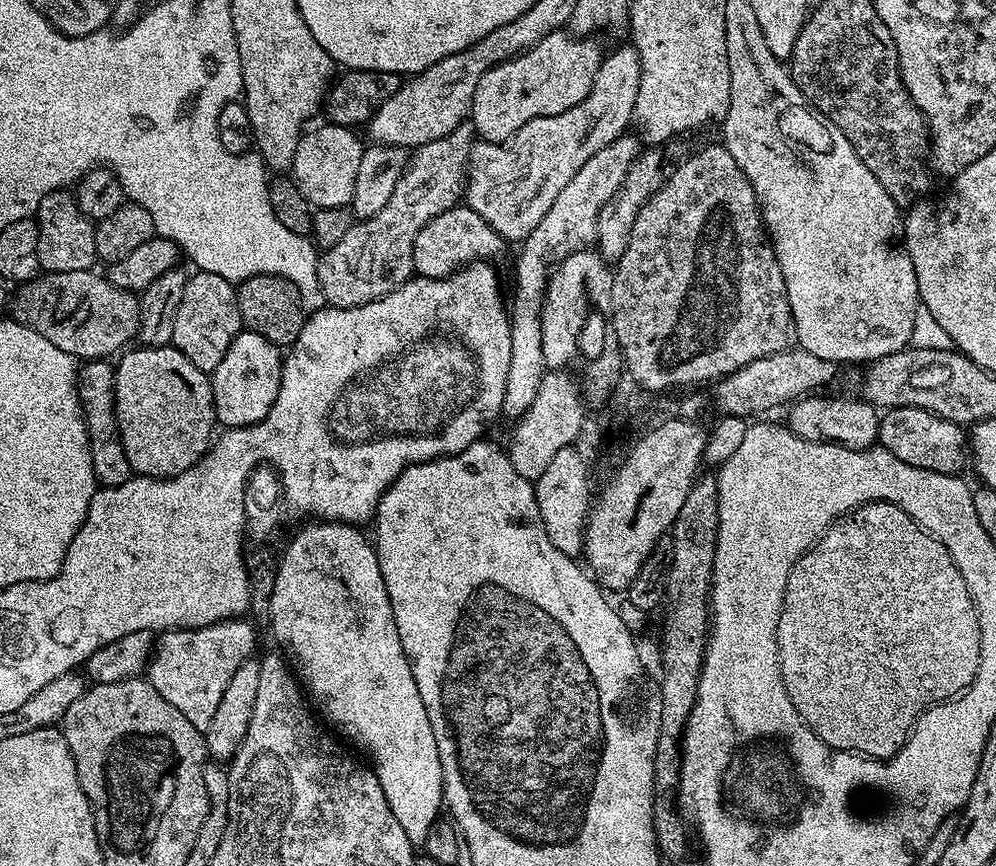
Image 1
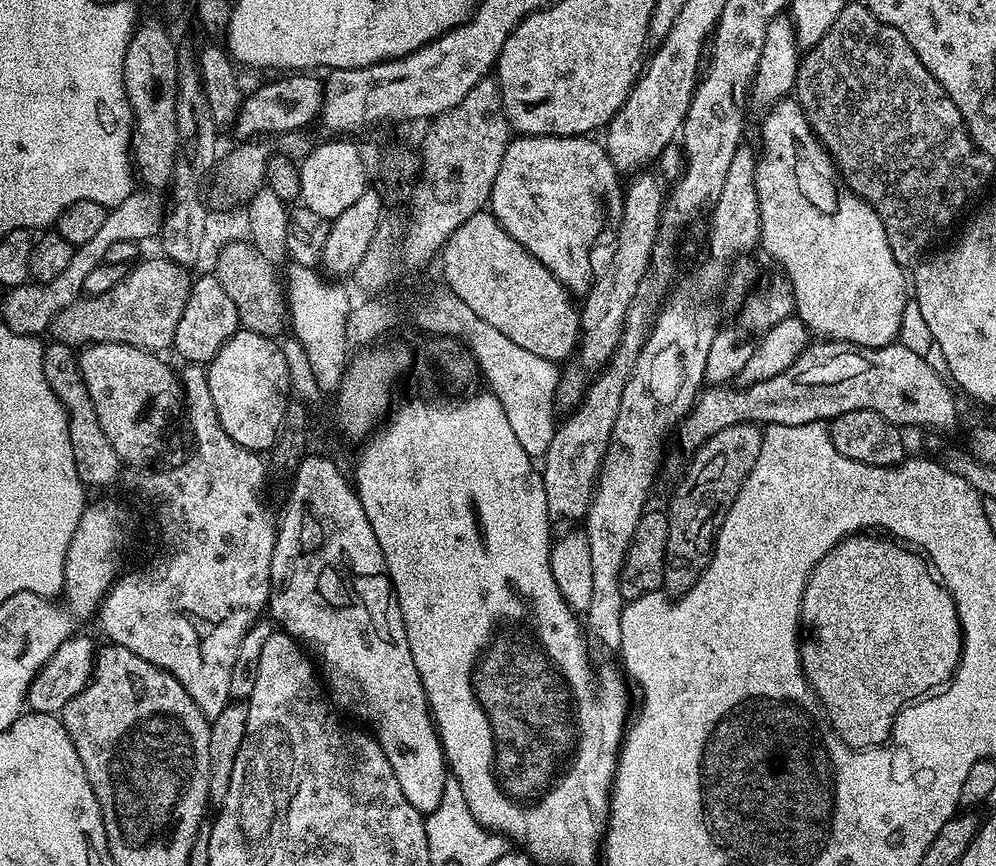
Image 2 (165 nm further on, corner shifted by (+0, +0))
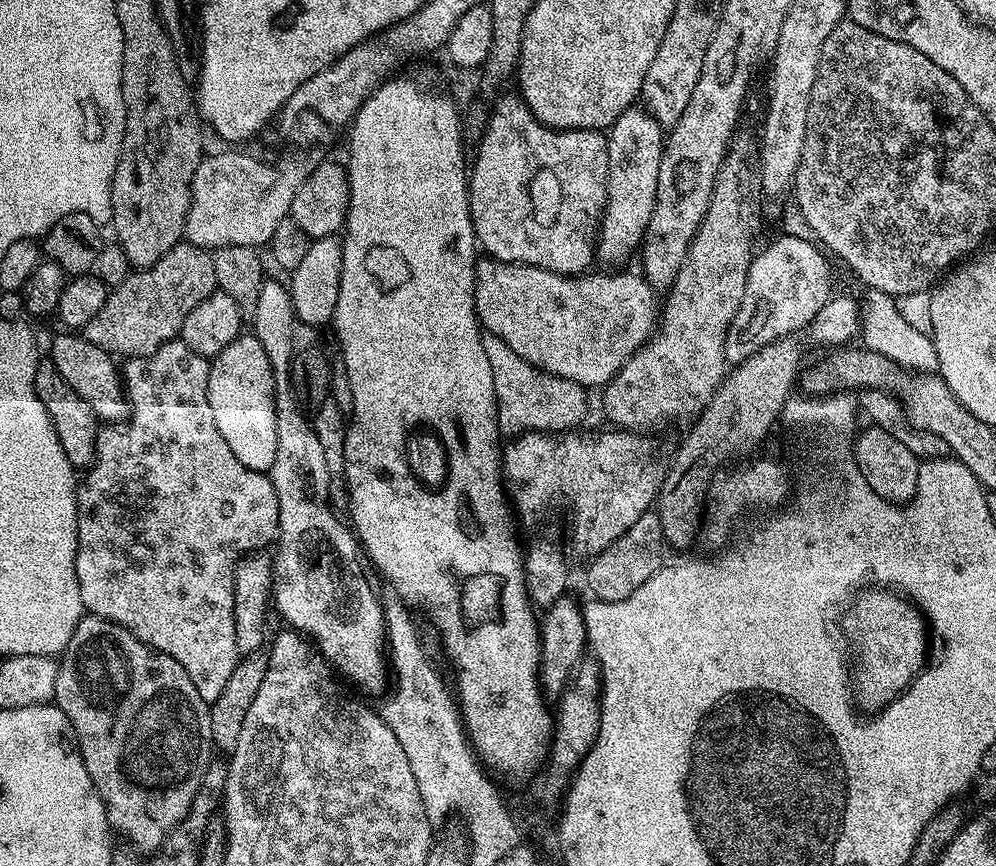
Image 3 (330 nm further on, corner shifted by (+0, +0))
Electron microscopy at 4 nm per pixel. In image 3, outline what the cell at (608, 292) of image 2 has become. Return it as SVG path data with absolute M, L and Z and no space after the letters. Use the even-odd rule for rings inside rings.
M633 106L627 108L625 112L620 115L618 119L612 124L611 128L607 129L606 132L608 140L608 150L609 150L609 174L608 174L608 198L607 203L602 209L602 219L604 221L600 224L600 245L597 243L594 248L595 255L600 256L608 264L620 264L632 251L639 249L641 247L644 233L648 230L648 223L650 218L654 214L654 206L656 205L656 191L658 190L658 170L662 166L662 154L664 153L664 142L666 139L665 129L660 127L658 121L648 113L647 108L643 106Z

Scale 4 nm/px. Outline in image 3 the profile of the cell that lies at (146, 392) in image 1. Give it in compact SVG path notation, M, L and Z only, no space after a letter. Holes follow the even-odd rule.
M64 334L52 340L50 359L66 378L66 386L74 390L86 402L90 402L90 410L94 410L97 421L118 424L128 419L130 405L124 391L121 369L114 359L113 353L94 346L80 334Z

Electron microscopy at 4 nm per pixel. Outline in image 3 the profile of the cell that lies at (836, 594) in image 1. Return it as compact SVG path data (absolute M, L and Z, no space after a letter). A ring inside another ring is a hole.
M872 586L861 591L855 600L854 704L861 713L875 714L905 692L913 678L925 667L930 652L930 632L919 607L913 606L895 591L883 586Z

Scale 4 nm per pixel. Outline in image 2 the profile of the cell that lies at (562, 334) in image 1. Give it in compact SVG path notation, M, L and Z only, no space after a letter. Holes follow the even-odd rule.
M525 135L511 139L504 151L498 174L495 175L488 207L503 230L528 253L538 258L567 290L578 296L587 293L593 281L589 252L602 236L602 200L592 190L620 182L616 167L610 162L603 143L592 139L590 136Z

